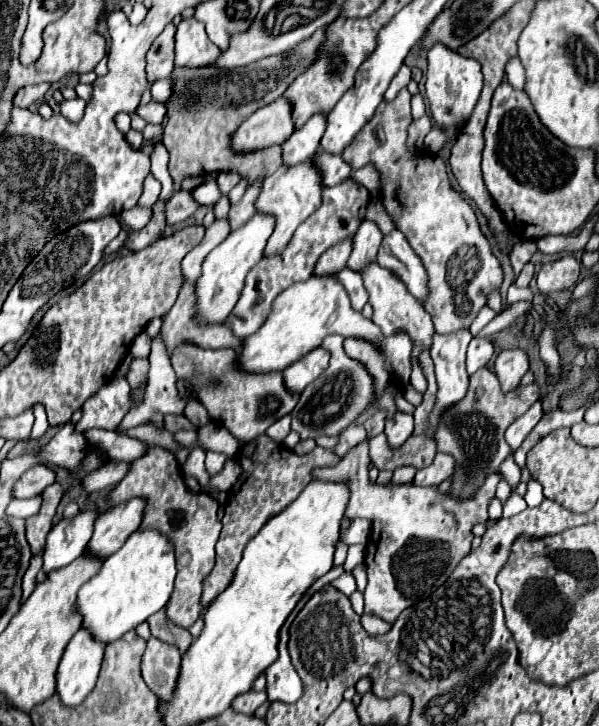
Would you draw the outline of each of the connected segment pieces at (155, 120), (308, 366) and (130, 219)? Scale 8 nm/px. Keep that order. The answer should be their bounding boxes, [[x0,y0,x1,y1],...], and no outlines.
[[137,102,165,124],[283,346,329,394],[121,206,153,230]]

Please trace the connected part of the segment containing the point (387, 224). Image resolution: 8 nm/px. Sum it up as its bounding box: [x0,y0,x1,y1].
[365,200,396,235]

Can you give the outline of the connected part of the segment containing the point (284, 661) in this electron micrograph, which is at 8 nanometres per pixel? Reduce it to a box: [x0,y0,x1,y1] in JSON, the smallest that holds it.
[265,648,303,704]

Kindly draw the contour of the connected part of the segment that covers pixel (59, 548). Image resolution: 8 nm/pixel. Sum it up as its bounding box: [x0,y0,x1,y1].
[43,508,97,570]

